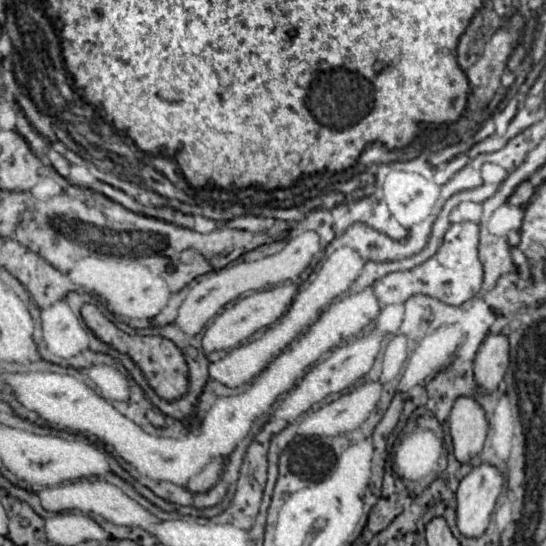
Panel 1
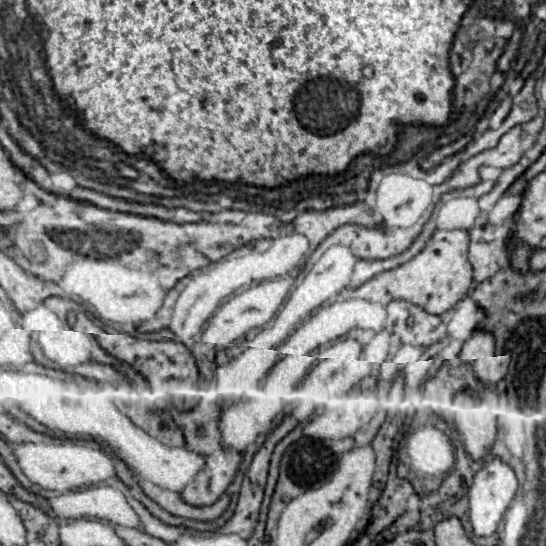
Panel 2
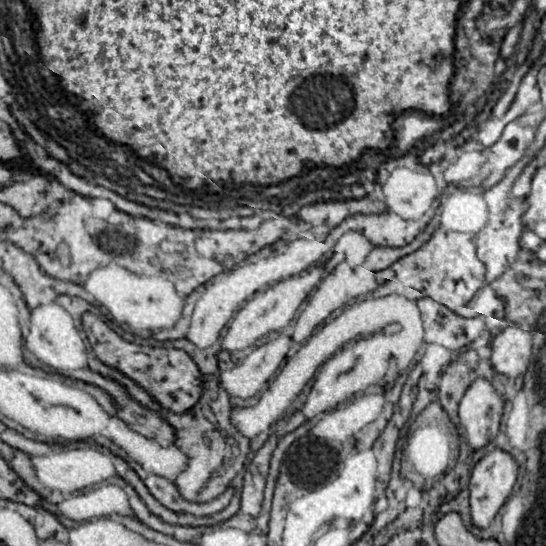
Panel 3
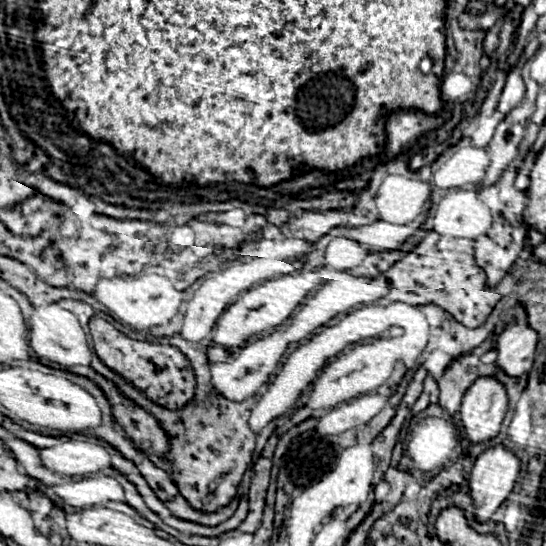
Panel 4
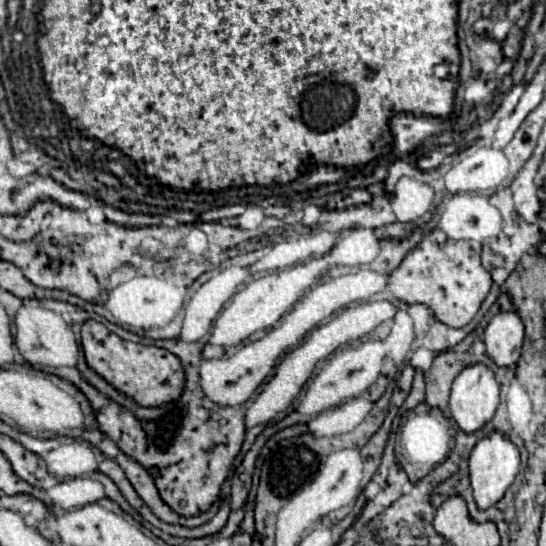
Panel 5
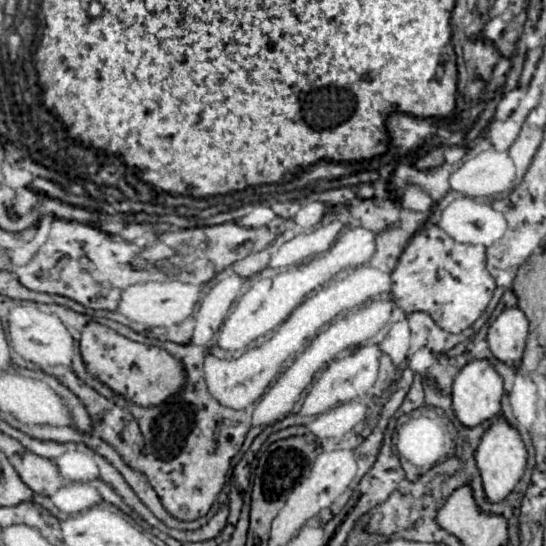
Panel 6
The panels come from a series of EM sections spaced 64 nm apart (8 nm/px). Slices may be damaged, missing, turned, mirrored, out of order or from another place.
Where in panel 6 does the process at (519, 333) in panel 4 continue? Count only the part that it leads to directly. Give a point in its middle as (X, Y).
(508, 333)

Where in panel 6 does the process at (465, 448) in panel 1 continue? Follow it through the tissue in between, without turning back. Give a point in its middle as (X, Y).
(478, 389)

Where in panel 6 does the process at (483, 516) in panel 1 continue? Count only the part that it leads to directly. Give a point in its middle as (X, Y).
(502, 457)

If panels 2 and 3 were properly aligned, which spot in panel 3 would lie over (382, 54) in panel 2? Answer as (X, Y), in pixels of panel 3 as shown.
(379, 47)

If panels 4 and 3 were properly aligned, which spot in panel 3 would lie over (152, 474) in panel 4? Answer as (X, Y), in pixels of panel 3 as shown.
(149, 475)

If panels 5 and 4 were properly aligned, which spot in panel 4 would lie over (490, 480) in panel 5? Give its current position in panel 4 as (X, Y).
(493, 485)

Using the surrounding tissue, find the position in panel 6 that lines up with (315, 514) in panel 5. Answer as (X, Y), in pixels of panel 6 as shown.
(306, 512)

